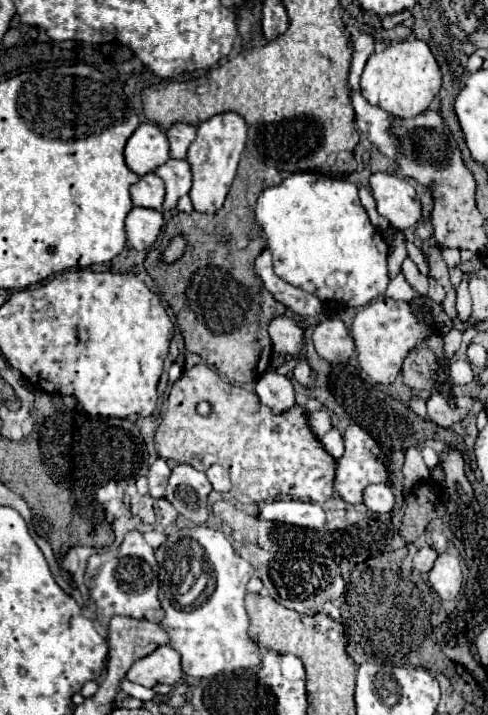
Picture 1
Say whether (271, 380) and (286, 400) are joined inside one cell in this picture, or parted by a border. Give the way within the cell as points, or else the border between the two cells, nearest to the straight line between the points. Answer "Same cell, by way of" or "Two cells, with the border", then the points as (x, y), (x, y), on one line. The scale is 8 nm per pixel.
Same cell, by way of (283, 389)

